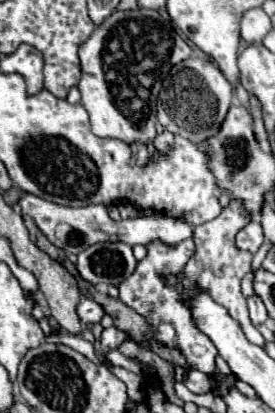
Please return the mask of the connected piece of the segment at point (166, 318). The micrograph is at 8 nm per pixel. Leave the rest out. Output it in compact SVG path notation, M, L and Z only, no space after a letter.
M192 239L178 243L176 249L166 247L164 243L150 243L148 255L138 263L136 271L126 281L120 283L118 289L120 289L120 301L132 307L134 311L138 311L142 317L146 317L146 321L152 327L156 327L158 341L180 347L192 369L198 369L202 373L212 373L216 369L214 357L218 355L214 343L210 343L210 339L206 339L206 335L202 335L202 331L194 327L194 321L190 319L190 309L182 303L178 291L174 291L174 283L164 279L166 275L178 275L178 271L182 271L182 267L186 265L192 253L194 253Z

